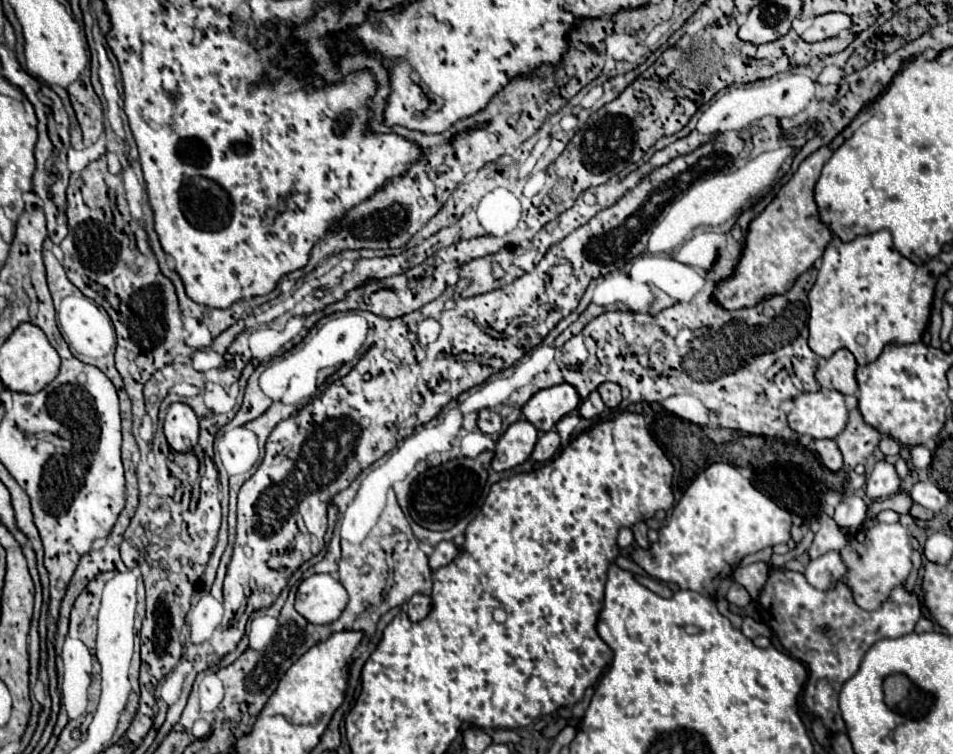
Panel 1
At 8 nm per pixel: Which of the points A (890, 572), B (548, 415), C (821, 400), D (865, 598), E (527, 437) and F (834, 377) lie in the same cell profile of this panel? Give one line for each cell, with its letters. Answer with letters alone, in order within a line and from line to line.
A D
B
C
E
F

